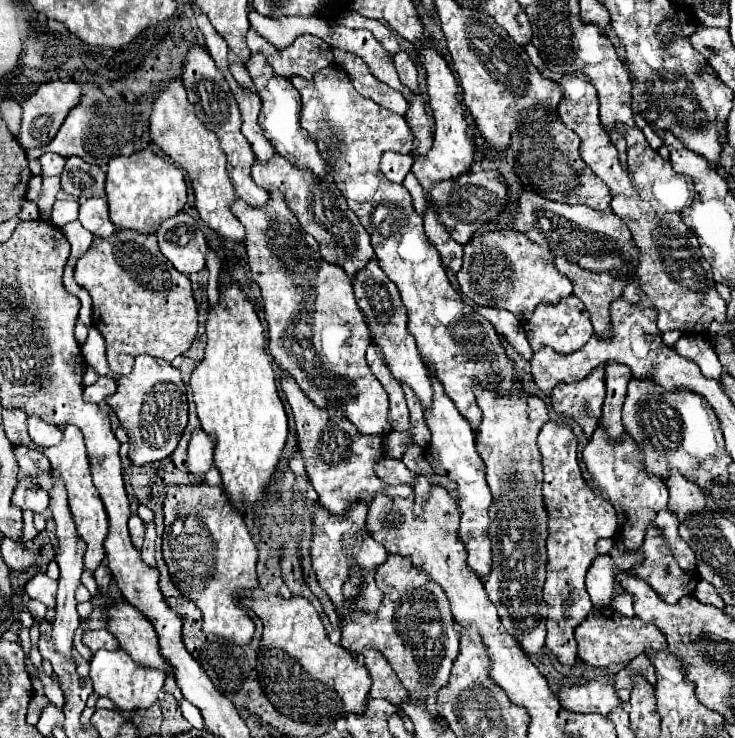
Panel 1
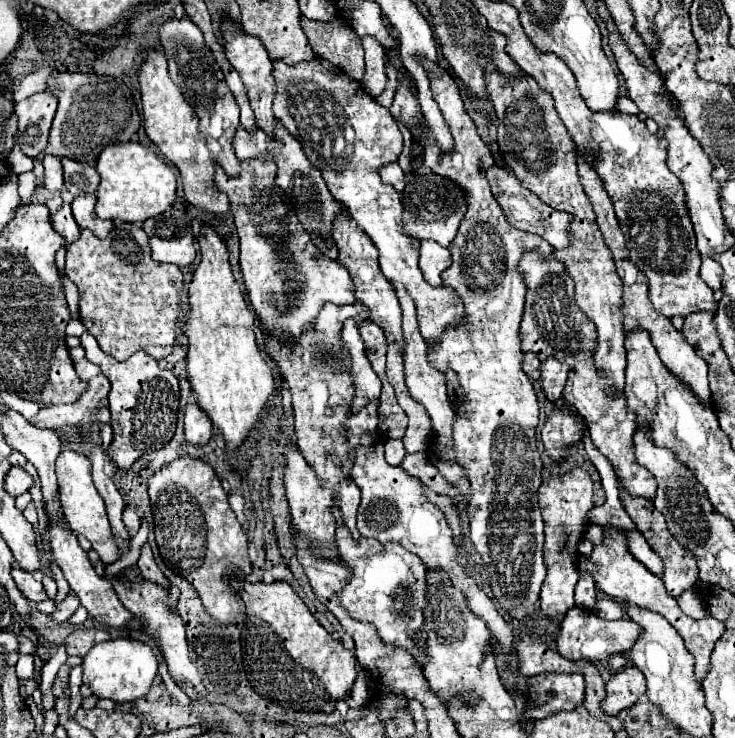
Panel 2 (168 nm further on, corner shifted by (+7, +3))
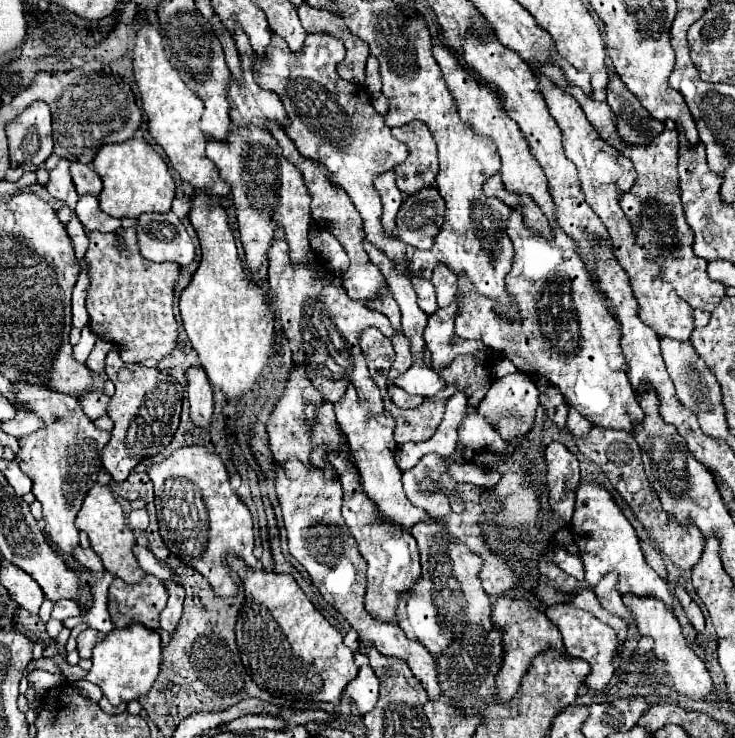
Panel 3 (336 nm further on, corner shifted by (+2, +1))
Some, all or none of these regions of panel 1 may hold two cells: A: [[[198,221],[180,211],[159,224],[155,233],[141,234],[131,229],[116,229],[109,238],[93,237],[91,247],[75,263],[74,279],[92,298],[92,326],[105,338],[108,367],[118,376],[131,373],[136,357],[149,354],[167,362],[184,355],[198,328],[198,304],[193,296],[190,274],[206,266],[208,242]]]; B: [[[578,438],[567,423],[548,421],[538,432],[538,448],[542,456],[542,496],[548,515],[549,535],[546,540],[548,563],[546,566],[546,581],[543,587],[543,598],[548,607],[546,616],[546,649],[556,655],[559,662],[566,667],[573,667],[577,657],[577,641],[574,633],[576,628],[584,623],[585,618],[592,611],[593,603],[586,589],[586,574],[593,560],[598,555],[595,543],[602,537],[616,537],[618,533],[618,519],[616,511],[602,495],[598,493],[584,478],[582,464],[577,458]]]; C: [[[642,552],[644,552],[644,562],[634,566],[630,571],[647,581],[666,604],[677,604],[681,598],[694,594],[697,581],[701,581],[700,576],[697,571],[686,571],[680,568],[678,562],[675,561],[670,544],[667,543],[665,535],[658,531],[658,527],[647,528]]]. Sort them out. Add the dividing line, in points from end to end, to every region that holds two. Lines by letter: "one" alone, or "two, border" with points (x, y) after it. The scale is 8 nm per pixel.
A: two, border (155, 233), (160, 253), (187, 276)
B: one
C: one

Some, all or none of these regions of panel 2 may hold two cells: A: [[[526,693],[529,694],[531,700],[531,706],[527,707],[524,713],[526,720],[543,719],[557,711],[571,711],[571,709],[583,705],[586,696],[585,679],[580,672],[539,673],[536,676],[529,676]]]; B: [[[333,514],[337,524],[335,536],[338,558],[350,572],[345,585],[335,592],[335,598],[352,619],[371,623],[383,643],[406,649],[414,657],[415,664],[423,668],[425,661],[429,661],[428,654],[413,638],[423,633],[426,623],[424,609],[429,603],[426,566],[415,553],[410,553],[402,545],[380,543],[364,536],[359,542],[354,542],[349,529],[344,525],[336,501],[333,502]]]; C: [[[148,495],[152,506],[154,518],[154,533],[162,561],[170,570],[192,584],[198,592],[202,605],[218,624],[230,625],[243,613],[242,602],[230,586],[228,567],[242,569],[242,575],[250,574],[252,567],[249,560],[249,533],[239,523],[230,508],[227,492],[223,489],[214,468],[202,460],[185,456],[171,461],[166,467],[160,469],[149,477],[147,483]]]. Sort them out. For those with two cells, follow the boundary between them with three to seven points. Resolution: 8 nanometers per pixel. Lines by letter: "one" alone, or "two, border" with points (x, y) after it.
A: one
B: one
C: one

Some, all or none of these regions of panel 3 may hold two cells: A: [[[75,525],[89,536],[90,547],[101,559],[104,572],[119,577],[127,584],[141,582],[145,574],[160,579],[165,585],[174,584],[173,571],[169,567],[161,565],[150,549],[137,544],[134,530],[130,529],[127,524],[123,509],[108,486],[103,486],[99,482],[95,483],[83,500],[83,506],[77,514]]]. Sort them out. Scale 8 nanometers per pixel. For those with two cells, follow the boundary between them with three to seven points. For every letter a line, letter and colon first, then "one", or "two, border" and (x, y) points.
A: two, border (136, 543), (132, 551), (138, 564), (146, 573)

